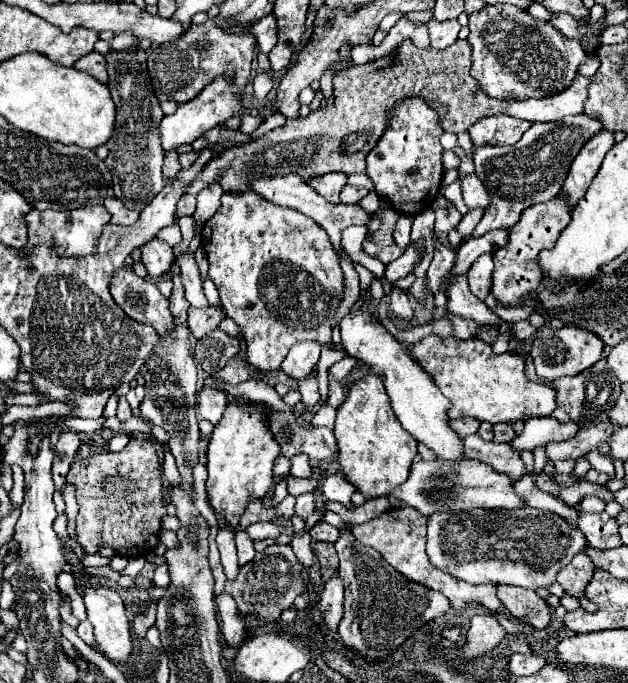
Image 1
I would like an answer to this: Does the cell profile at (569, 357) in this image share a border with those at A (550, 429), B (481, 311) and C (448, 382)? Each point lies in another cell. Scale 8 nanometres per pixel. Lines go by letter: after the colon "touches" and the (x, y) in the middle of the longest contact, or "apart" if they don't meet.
A: apart
B: apart
C: touches (546, 380)

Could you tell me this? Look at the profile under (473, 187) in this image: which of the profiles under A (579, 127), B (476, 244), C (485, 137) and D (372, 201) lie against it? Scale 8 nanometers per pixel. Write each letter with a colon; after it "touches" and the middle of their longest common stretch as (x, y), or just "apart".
A: touches (486, 188)
B: apart
C: apart
D: apart

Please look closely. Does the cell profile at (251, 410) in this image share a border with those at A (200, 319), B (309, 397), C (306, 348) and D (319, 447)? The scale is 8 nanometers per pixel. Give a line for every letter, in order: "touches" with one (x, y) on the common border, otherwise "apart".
A: apart
B: apart
C: apart
D: touches (272, 432)

